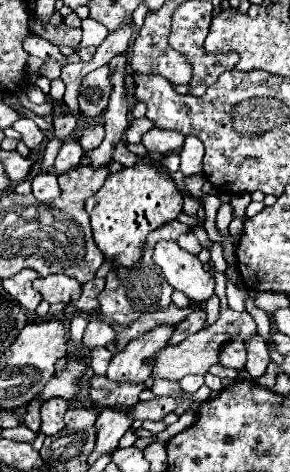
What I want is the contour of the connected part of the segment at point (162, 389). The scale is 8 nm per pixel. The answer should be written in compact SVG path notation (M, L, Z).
M156 380L152 388L154 388L156 396L166 396L166 394L174 394L174 390L178 390L178 394L182 394L182 390L180 390L180 384L178 384L178 382L168 382L168 380Z

